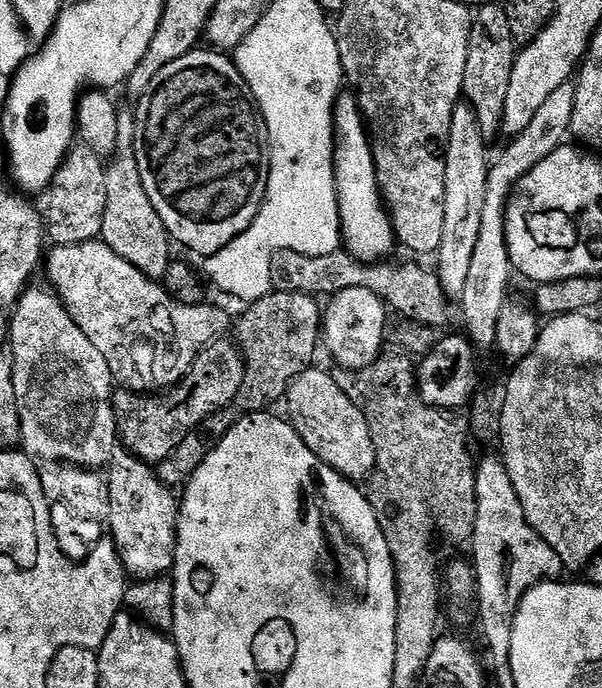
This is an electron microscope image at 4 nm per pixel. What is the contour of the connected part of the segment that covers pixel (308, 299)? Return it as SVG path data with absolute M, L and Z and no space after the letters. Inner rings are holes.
M275 290L276 292L268 292L265 296L260 296L248 309L244 312L244 317L238 320L238 328L240 324L240 338L246 342L243 345L242 351L246 357L246 371L244 374L244 388L247 389L248 396L252 400L256 400L261 396L264 400L280 400L283 401L288 395L288 388L294 382L294 378L298 378L298 374L302 374L313 363L312 360L316 356L316 347L321 347L322 344L322 304L319 304L315 295L307 292L289 292L287 290Z

